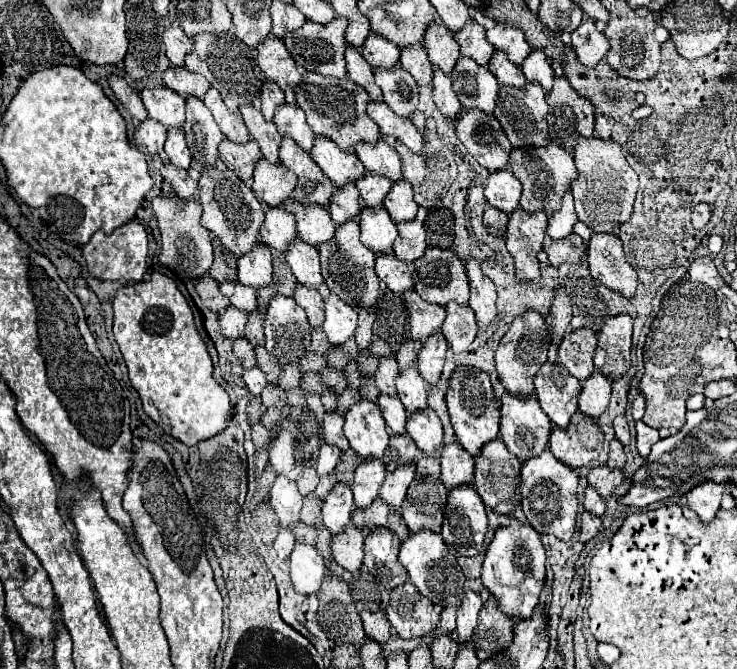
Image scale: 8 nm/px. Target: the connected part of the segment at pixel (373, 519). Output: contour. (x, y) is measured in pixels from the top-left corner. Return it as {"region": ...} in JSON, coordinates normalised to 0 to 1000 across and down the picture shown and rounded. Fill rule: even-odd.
{"region":[[[513,743],[502,758],[497,758],[497,761],[480,761],[478,782],[486,791],[491,791],[494,797],[499,797],[499,794],[507,794],[513,788],[524,788],[526,764],[529,764],[529,758]]]}

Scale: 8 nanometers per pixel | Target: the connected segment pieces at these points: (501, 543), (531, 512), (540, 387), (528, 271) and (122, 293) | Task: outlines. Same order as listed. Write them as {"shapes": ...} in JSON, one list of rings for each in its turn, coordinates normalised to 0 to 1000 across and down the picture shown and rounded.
{"shapes":[[[[692,773],[692,785],[676,788],[657,845],[654,845],[654,874],[676,895],[678,913],[692,925],[719,925],[738,880],[741,868],[741,830],[730,797],[719,785],[708,785],[700,773]]],[[[744,671],[711,689],[708,695],[708,761],[719,785],[735,800],[752,800],[760,809],[773,809],[782,791],[784,761],[784,707],[760,692]]],[[[738,543],[725,564],[727,593],[735,614],[757,638],[768,638],[784,614],[784,587],[790,575],[763,546]]],[[[700,312],[692,321],[687,345],[687,369],[700,396],[703,420],[730,420],[733,417],[733,390],[730,378],[735,375],[741,354],[744,324],[738,315],[714,318]]],[[[209,405],[206,417],[171,426],[160,432],[155,450],[155,504],[168,531],[174,564],[179,578],[187,584],[195,614],[209,626],[228,650],[244,656],[252,665],[266,665],[269,659],[285,656],[309,635],[312,596],[309,587],[288,567],[288,540],[280,525],[274,504],[263,489],[261,462],[252,444],[242,435],[236,417],[223,408]]]]}

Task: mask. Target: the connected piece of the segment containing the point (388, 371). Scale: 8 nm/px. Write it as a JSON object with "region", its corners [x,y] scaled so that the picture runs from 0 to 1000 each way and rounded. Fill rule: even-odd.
{"region":[[[526,534],[526,537],[516,537],[513,555],[507,561],[510,575],[516,581],[516,587],[526,587],[526,590],[537,590],[537,575],[535,567],[540,561],[540,549],[537,549],[537,537]]]}

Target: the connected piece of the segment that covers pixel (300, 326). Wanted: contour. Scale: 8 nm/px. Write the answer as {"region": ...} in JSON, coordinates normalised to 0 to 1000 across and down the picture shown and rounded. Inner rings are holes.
{"region":[[[374,441],[366,450],[358,483],[361,525],[369,528],[380,546],[407,540],[421,519],[421,486],[410,459],[396,444]]]}

